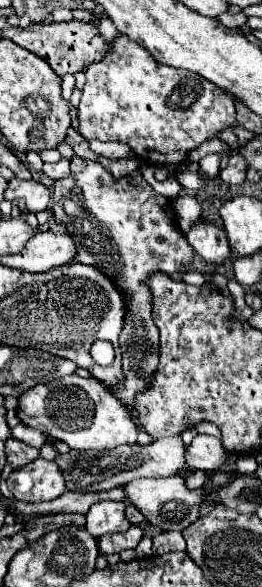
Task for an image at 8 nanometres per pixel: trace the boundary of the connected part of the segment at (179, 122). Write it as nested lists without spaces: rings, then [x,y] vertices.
[[[125,35],[115,37],[111,41],[111,47],[107,47],[107,55],[101,61],[91,63],[85,73],[87,83],[83,87],[81,103],[77,109],[79,133],[87,141],[99,139],[127,143],[137,157],[149,163],[183,163],[187,161],[189,151],[195,149],[199,143],[215,137],[219,131],[237,123],[233,97],[229,99],[227,91],[215,87],[201,75],[157,63],[155,59],[151,59],[147,49],[127,39]]]

